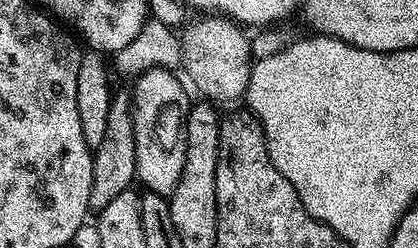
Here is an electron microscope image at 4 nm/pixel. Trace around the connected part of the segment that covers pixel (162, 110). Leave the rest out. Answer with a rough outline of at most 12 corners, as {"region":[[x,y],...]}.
{"region":[[174,70],[136,80],[135,173],[170,197],[189,98]]}

